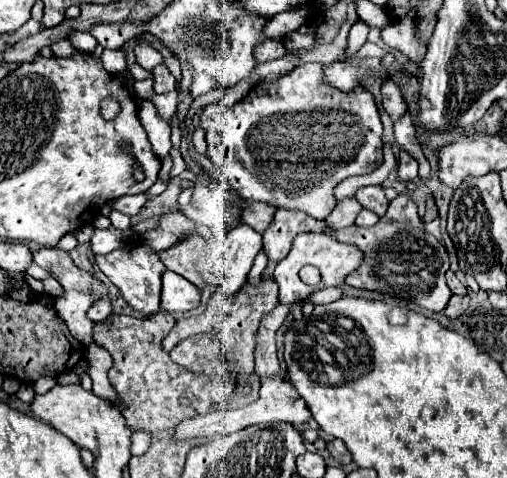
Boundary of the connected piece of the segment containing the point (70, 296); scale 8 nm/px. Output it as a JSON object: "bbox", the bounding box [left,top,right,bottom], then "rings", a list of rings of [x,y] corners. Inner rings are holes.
{"bbox":[32,248,108,342],"rings":[[[40,248],[40,250],[36,250],[32,256],[34,256],[34,262],[40,264],[42,268],[46,268],[46,270],[50,272],[50,276],[54,276],[54,278],[62,284],[62,288],[64,288],[64,292],[56,298],[56,312],[58,312],[58,316],[66,322],[68,330],[70,330],[80,342],[90,342],[94,322],[90,322],[90,320],[86,318],[86,312],[88,312],[88,308],[90,308],[96,300],[108,296],[106,284],[104,284],[102,280],[98,280],[96,276],[92,276],[92,274],[84,272],[82,268],[78,268],[78,266],[72,262],[70,254],[64,252],[64,250],[60,250],[60,248]]]}

